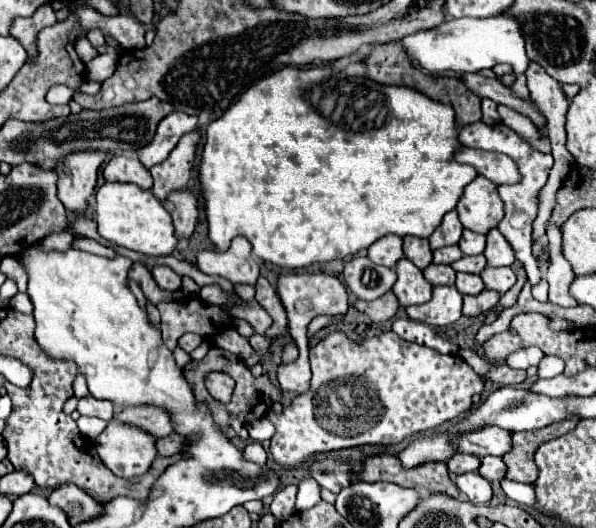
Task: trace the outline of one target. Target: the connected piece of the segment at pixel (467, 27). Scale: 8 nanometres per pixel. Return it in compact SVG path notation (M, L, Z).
M492 16L492 18L446 18L440 26L430 30L420 30L402 38L404 48L412 60L418 60L420 66L430 74L442 72L480 72L482 68L492 68L500 62L506 62L514 68L514 74L526 72L530 60L524 50L524 38L520 34L520 24L506 16Z

